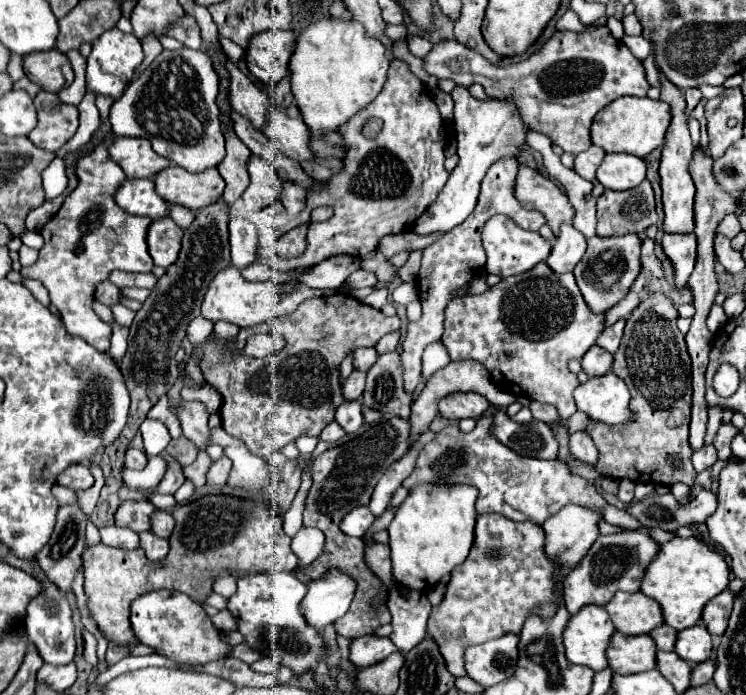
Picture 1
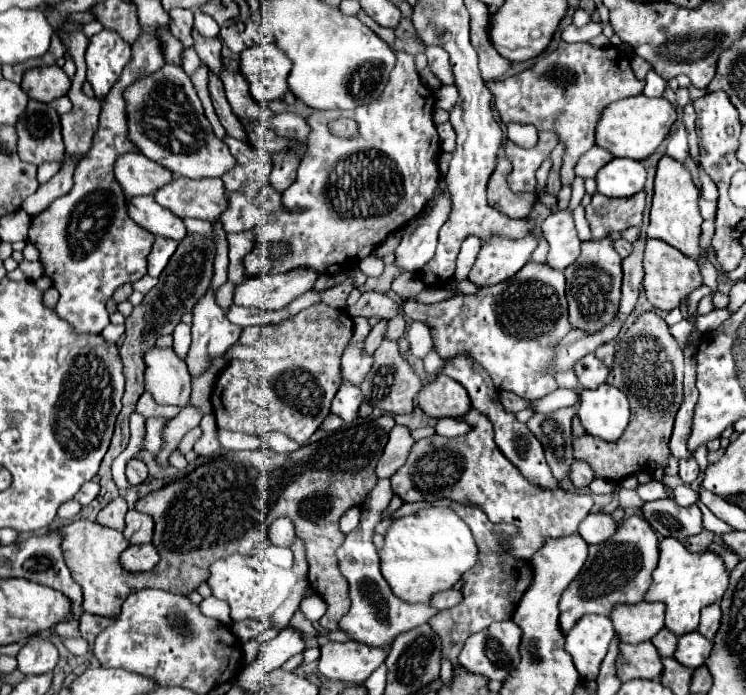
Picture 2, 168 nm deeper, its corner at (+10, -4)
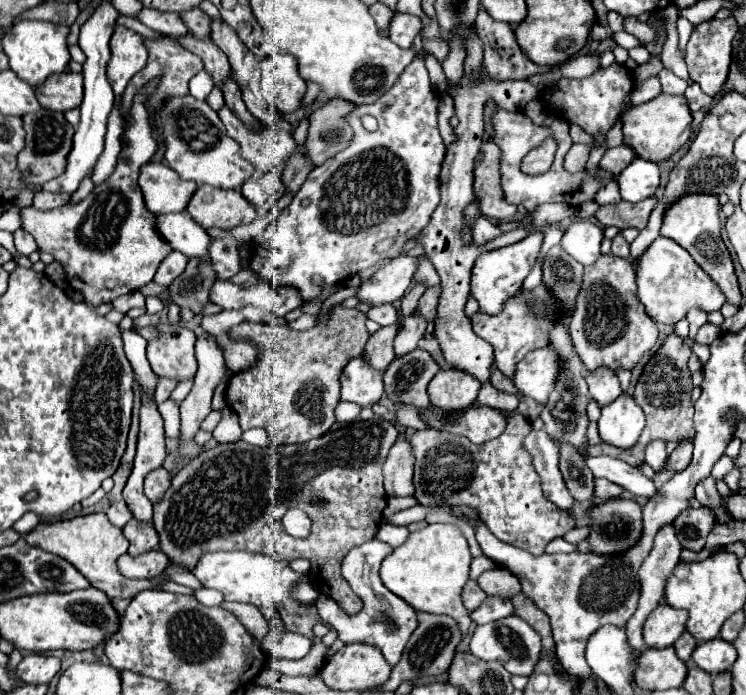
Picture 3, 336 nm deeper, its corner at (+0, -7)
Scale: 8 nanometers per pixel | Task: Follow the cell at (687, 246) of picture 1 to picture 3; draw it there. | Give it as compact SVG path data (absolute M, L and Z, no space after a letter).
M656 238L648 252L644 252L640 264L636 266L636 284L638 298L646 306L648 316L664 324L676 324L690 308L712 312L720 310L720 306L726 302L726 296L720 292L718 284L692 260L682 246L670 238Z

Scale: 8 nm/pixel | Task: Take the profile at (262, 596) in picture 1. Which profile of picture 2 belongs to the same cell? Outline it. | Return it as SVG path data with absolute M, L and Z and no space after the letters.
M230 555L224 559L214 561L210 565L210 577L206 581L210 585L210 591L214 597L228 601L230 605L230 617L234 621L238 619L260 619L264 615L272 615L276 607L280 607L290 589L294 587L296 579L290 569L280 569L268 561L262 561L254 555Z

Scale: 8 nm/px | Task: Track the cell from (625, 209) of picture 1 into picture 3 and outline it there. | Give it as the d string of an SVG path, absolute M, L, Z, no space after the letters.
M648 198L642 200L638 204L630 204L620 200L618 204L608 204L608 206L600 206L598 212L594 214L594 218L606 228L606 226L616 226L620 230L624 228L636 228L642 230L648 222L650 212L656 206L656 198Z

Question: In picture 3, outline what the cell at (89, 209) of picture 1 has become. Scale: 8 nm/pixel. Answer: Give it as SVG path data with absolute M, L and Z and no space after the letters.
M156 80L148 82L136 96L128 112L128 128L122 136L124 148L118 154L116 170L76 204L64 204L54 210L22 210L22 228L30 232L38 250L50 252L64 266L70 286L84 296L84 302L100 306L122 294L136 292L146 286L160 262L172 252L170 244L156 232L154 214L146 208L138 186L138 170L150 162L158 150L158 142L150 128L148 100L156 92Z

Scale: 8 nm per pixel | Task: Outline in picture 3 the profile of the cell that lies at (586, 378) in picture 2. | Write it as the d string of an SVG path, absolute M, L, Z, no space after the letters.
M598 368L594 372L588 372L586 382L590 388L590 396L598 402L598 406L610 404L612 400L616 400L616 396L622 394L618 376L608 368Z

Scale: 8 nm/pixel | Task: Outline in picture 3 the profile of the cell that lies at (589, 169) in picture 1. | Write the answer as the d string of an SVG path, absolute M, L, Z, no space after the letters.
M622 144L622 146L610 148L610 150L602 156L600 168L606 170L606 172L610 172L610 174L614 174L614 176L618 176L618 174L630 164L632 158L636 158L636 154L632 152L632 148L628 148L628 146Z

